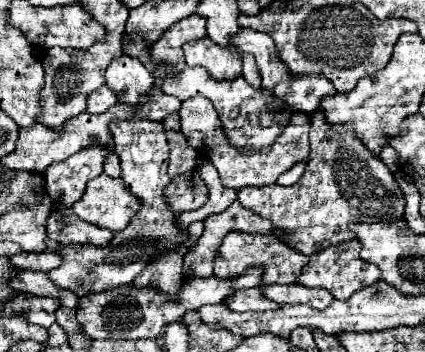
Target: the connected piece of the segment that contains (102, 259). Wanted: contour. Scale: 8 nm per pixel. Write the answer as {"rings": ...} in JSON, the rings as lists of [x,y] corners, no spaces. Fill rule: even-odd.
{"rings":[[[123,119],[111,123],[111,133],[115,141],[115,151],[121,159],[121,179],[127,189],[141,199],[145,205],[127,229],[113,233],[109,247],[93,247],[93,245],[59,245],[57,253],[63,255],[63,263],[57,269],[51,269],[47,275],[61,289],[69,289],[79,297],[87,293],[115,289],[117,285],[129,285],[159,253],[167,249],[187,249],[189,233],[185,225],[179,225],[177,213],[171,213],[163,189],[169,185],[171,177],[167,173],[167,157],[169,147],[165,139],[165,127],[159,121],[149,119]]]}

